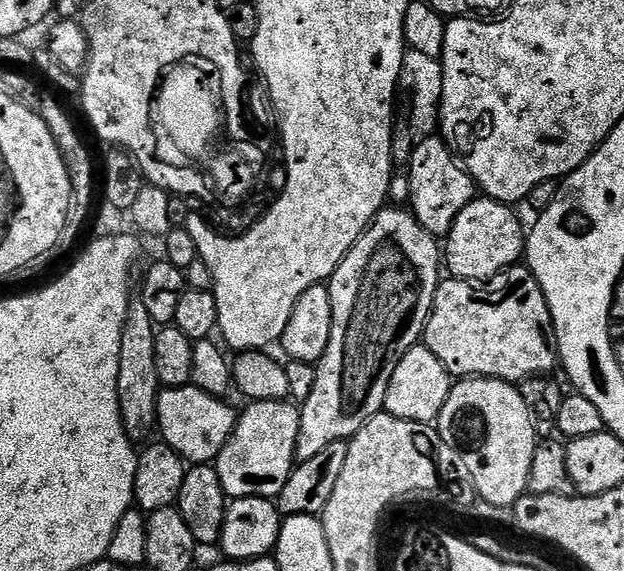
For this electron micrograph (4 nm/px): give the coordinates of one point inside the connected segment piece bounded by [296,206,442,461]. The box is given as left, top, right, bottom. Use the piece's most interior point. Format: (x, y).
(382, 293)

